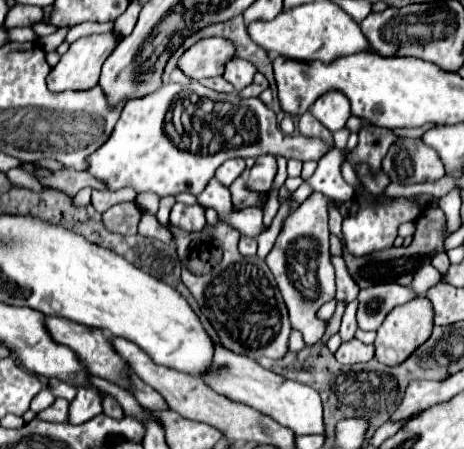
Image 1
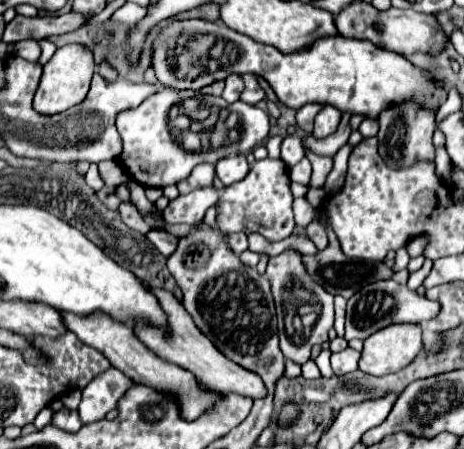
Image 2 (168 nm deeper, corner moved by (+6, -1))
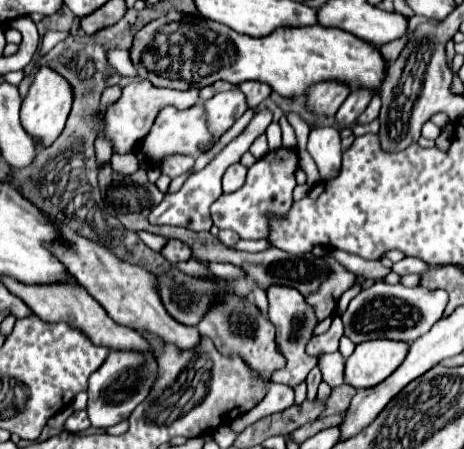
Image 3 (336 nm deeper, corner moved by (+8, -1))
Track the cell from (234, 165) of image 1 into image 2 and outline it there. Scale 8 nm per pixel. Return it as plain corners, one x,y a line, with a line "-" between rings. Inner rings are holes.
230,156
216,164
216,176
224,186
242,180
246,174
248,174
248,162
244,156

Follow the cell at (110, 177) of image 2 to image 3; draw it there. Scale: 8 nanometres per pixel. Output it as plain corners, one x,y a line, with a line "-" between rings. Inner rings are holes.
124,154
124,156
112,156
112,160
110,160
110,164
112,164
112,168
118,172
118,174
126,174
126,176
130,176
130,174
134,174
138,168
140,168
138,164
138,160
136,160
136,156
134,154

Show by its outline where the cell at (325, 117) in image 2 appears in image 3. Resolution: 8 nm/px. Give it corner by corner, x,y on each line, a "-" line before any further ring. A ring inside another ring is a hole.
326,126
314,128
308,136
306,150
314,158
322,180
330,180
340,172
342,148
340,148
340,134
336,128
326,128

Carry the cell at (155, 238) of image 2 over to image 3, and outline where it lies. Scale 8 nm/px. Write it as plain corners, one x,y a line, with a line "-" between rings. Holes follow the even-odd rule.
170,240
164,250
162,250
162,256
170,262
170,264
176,264
176,262
182,262
182,260
190,260
192,258
192,248
190,244
184,244
180,240

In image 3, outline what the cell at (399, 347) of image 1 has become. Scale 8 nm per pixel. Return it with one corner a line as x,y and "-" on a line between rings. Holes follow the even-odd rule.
372,340
358,344
344,364
344,382
352,388
372,388
386,380
406,358
408,344

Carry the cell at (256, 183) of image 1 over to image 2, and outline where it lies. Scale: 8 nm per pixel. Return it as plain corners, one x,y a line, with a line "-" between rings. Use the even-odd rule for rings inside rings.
272,158
254,162
244,180
234,182
232,186
224,188
224,192
220,194
216,212
218,212
218,216
216,216
218,226
226,234
230,234
230,232
244,232
244,234
258,232
272,242
288,238
296,224
292,218
290,178
288,178
288,170
286,170
284,162
272,160

